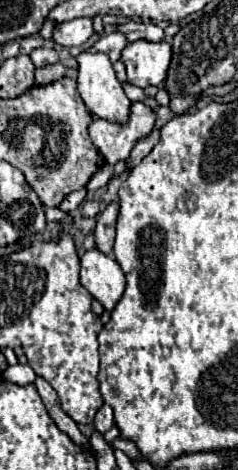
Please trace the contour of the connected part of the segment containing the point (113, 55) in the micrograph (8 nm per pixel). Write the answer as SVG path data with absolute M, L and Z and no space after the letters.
M115 31L115 33L101 35L101 39L99 39L89 51L103 51L103 53L107 53L109 59L115 63L115 61L119 61L119 57L121 57L121 53L123 53L123 49L125 49L127 45L129 45L127 37L125 37L123 33L119 33L119 31Z

